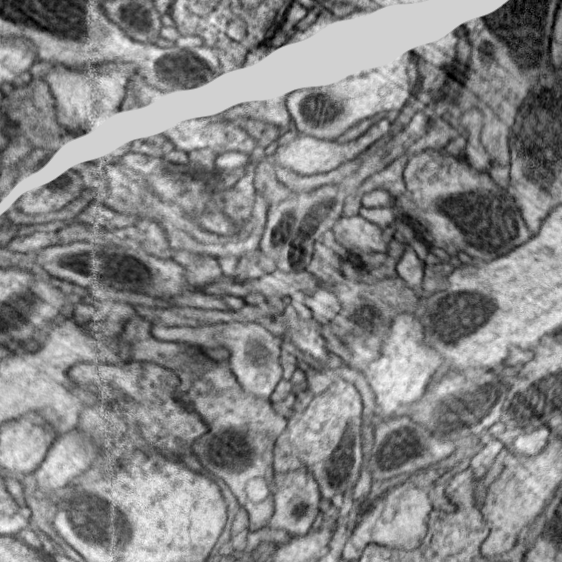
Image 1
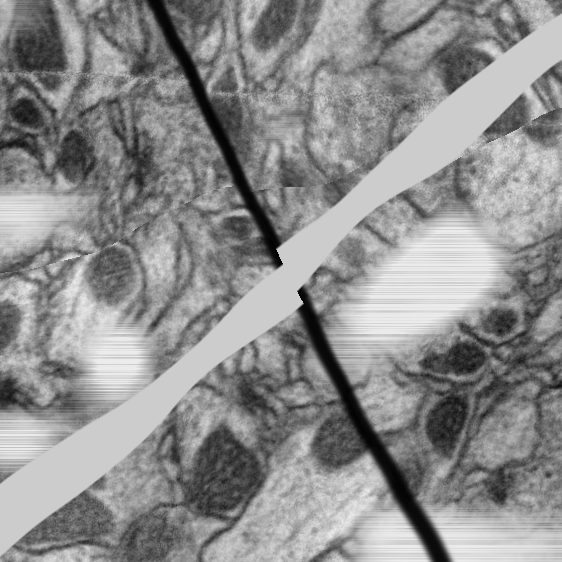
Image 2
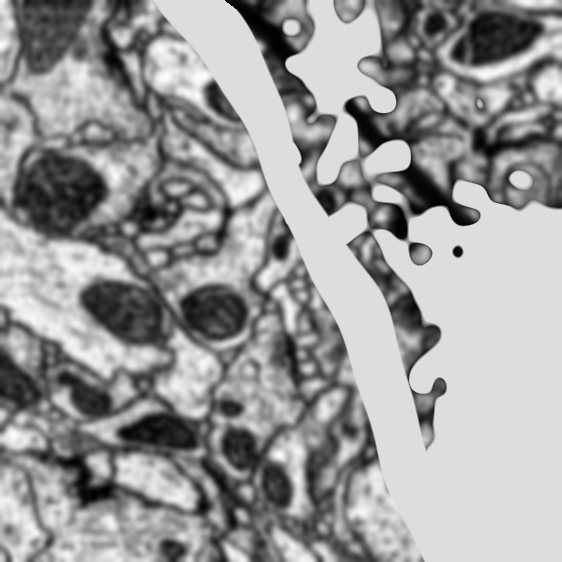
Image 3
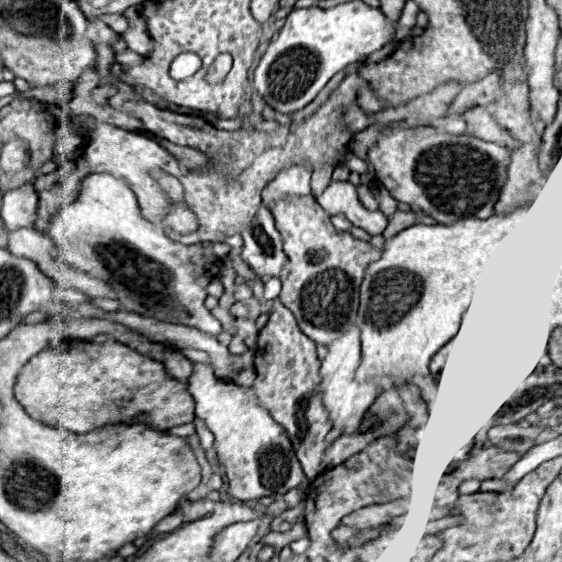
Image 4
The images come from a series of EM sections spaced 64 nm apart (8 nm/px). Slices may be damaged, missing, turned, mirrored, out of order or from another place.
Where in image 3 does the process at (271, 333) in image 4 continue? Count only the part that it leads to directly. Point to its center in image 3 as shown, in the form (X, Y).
(261, 393)

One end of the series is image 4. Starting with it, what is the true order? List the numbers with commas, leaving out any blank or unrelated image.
4, 3, 2, 1

